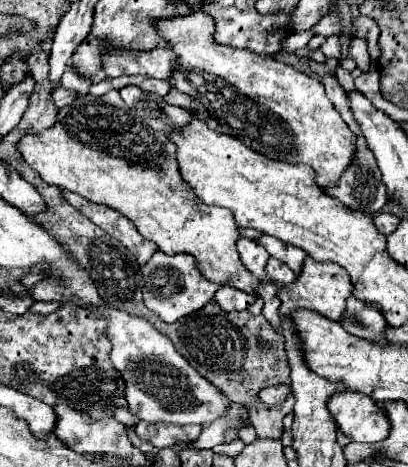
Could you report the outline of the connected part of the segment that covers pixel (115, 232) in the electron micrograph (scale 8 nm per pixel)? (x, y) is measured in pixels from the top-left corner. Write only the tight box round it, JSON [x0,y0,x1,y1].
[62,191,158,265]

